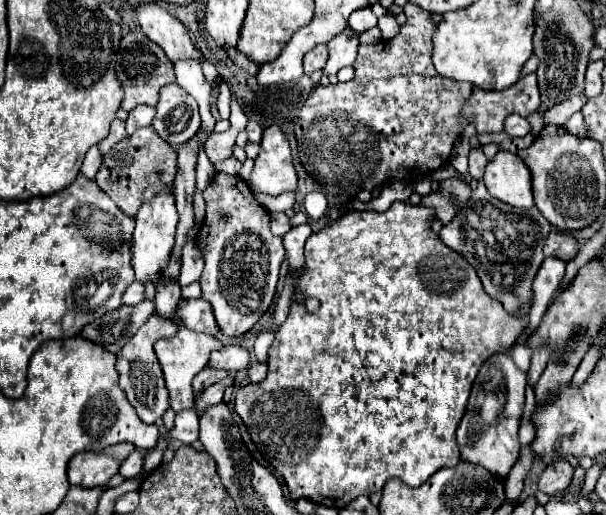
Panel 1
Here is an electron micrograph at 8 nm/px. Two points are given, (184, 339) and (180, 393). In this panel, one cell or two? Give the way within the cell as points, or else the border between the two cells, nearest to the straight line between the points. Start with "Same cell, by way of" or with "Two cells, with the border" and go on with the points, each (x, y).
Same cell, by way of (188, 366)

